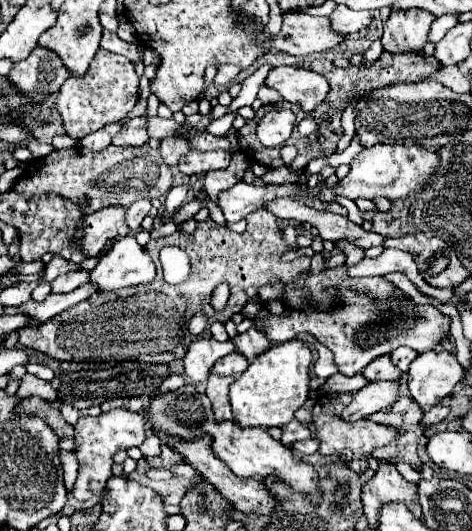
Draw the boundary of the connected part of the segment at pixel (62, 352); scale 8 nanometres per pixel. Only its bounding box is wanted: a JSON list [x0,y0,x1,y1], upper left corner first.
[19,211,347,363]

